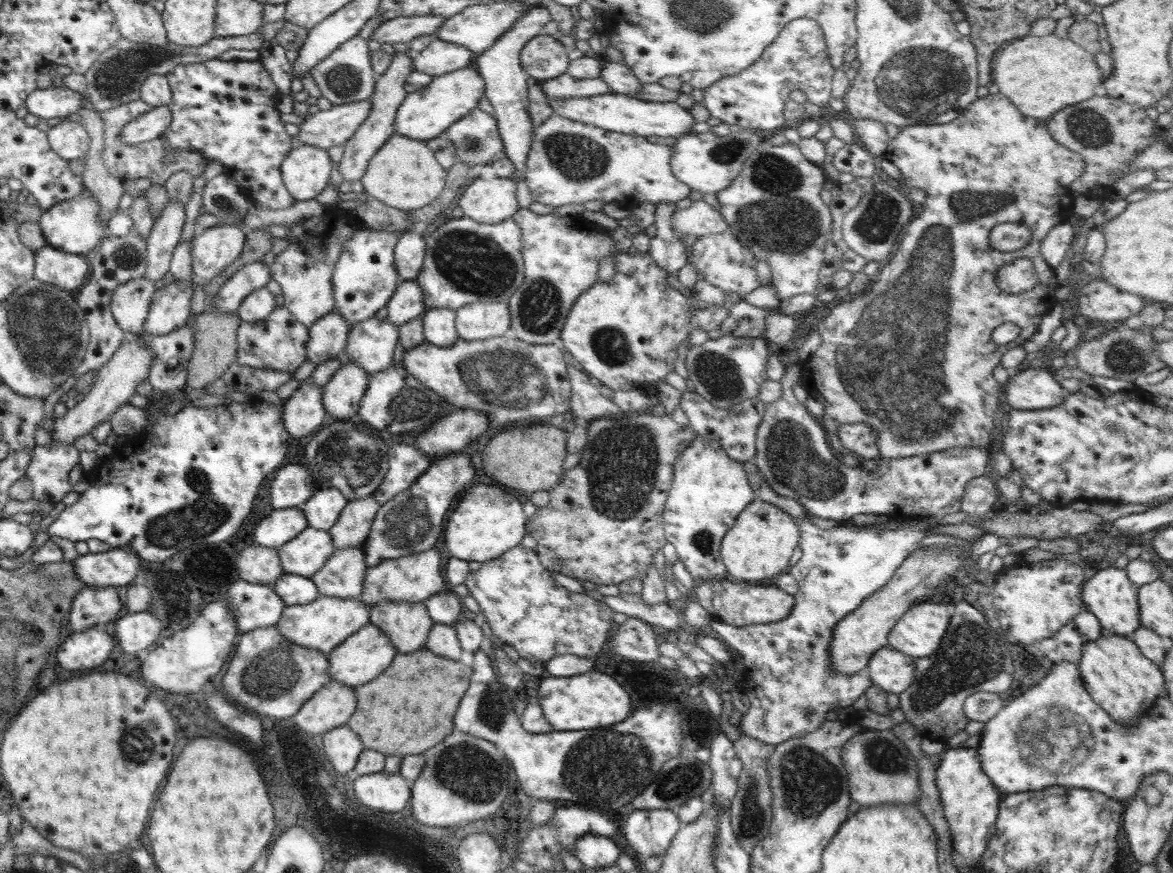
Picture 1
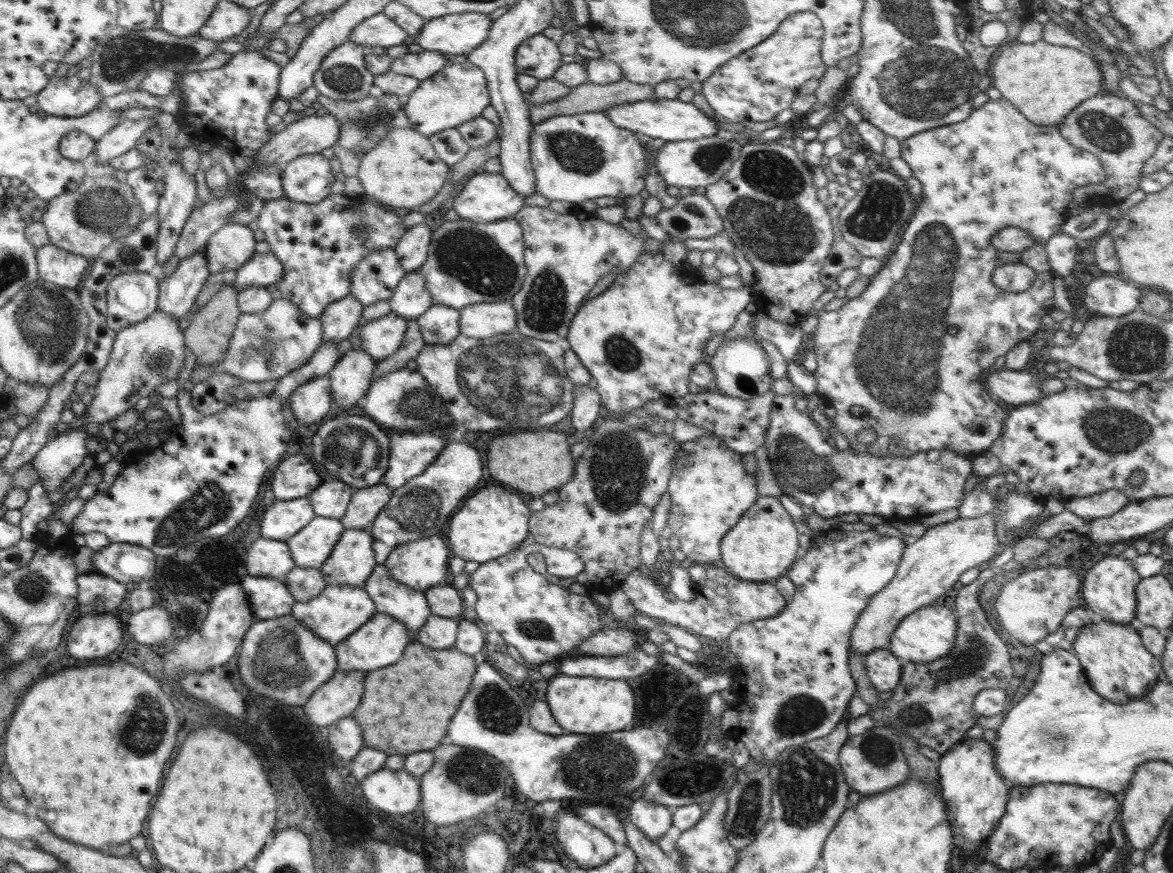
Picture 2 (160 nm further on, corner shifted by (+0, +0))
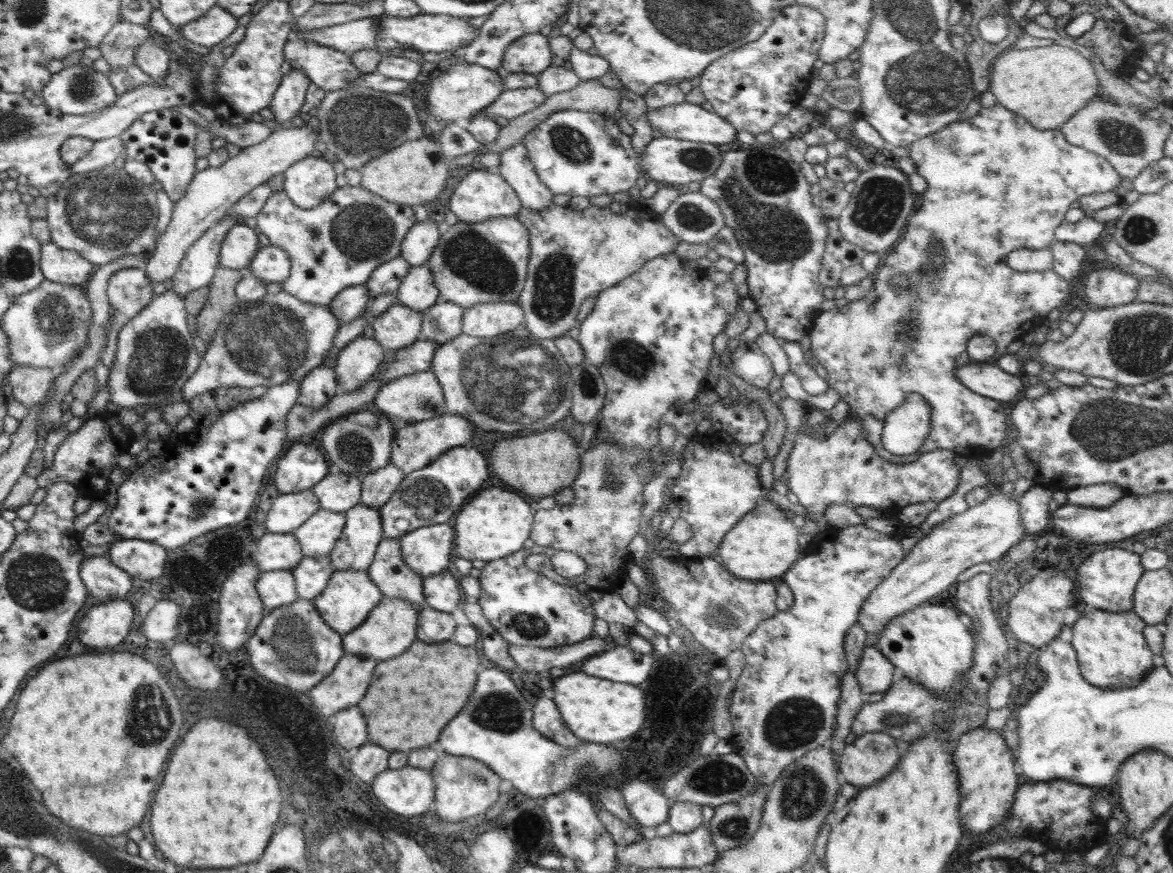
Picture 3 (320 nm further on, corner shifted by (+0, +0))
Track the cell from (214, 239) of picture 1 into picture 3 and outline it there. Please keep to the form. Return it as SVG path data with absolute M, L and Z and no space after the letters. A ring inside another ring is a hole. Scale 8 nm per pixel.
M242 222L235 224L221 242L219 263L229 269L246 272L259 249L254 229Z

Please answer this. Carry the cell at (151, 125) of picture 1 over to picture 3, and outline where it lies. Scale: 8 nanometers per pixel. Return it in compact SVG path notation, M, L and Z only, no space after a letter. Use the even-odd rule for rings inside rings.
M117 137L100 139L94 141L93 147L84 158L80 158L68 167L74 174L101 169L112 165L117 156L124 153L125 147Z

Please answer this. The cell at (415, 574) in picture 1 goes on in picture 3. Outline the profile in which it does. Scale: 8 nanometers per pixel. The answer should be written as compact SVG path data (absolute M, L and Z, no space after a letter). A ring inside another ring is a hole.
M448 523L423 526L400 540L404 562L421 578L452 567L450 552L455 530Z

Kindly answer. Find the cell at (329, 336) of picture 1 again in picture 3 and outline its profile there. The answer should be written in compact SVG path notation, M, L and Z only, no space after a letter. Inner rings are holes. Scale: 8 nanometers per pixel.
M366 285L351 286L341 290L329 304L332 314L339 324L355 321L365 314L370 302L370 293Z

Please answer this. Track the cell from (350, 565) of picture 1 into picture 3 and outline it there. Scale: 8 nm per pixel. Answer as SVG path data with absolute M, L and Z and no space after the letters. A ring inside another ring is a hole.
M358 504L347 510L345 517L342 534L328 558L335 571L367 571L382 540L379 509Z

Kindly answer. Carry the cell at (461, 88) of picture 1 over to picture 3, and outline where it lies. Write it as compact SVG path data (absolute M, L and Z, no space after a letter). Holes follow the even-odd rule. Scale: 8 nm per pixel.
M461 61L431 80L428 85L428 105L424 105L424 109L427 108L436 120L465 123L499 97L503 84L503 74L496 74L494 70Z

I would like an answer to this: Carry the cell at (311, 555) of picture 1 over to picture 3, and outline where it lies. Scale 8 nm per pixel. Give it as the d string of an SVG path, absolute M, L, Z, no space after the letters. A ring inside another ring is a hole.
M320 507L293 535L304 558L326 558L334 549L345 525L345 513Z

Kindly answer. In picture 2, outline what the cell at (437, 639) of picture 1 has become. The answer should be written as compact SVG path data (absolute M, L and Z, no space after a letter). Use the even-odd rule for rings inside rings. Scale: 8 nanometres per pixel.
M430 615L421 626L416 640L433 649L448 649L455 646L458 621L438 615Z

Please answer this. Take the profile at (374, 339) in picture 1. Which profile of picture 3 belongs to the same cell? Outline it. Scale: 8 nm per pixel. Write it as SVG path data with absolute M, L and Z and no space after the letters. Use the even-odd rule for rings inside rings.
M396 302L373 319L372 338L386 351L400 350L421 336L421 324L421 313Z

